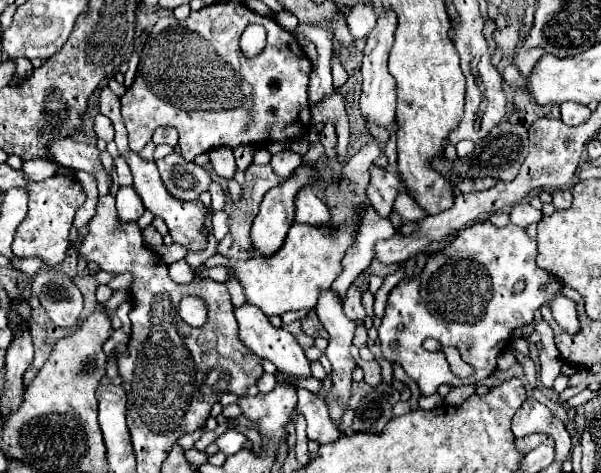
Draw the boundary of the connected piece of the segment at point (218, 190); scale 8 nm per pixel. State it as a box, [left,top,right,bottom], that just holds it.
[210,182,225,211]

